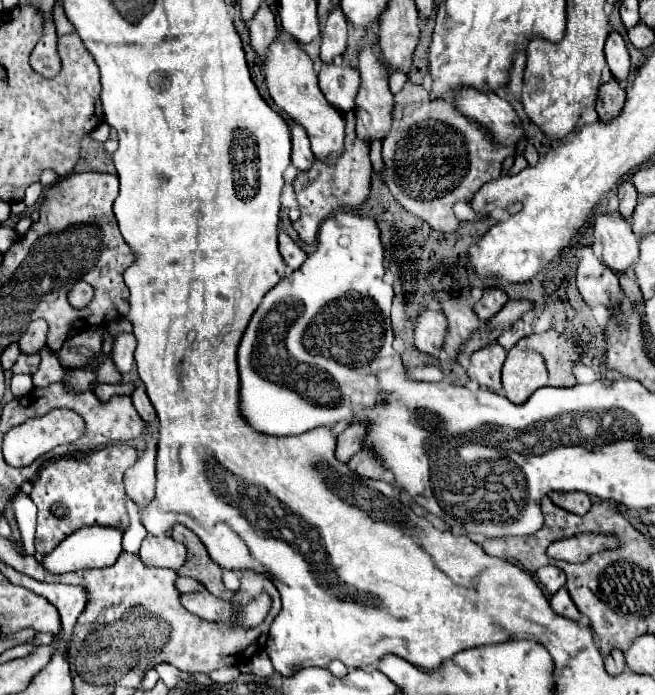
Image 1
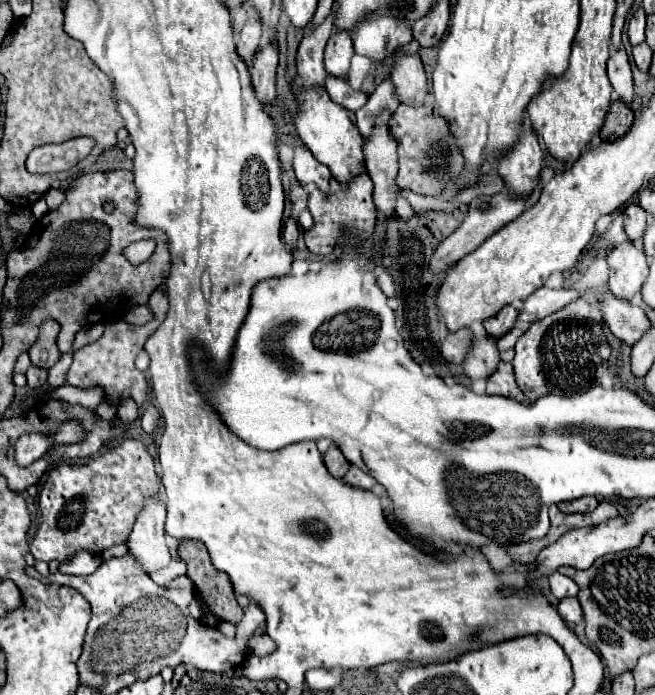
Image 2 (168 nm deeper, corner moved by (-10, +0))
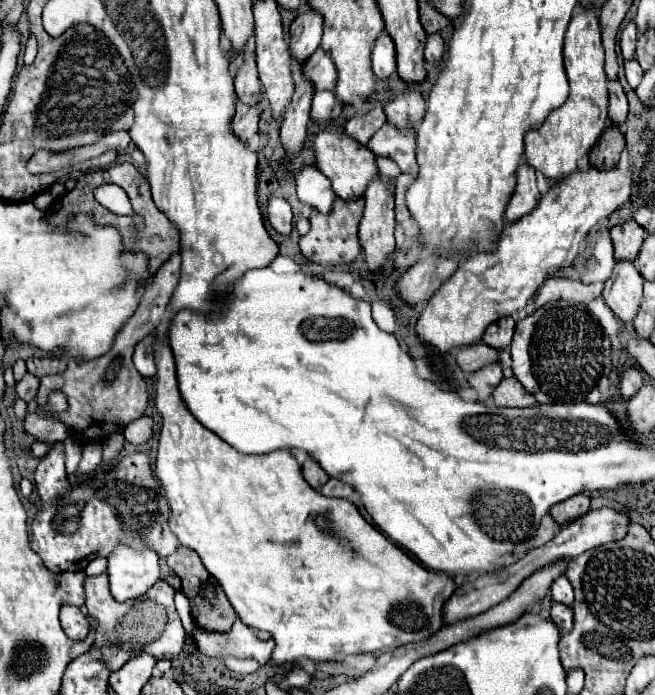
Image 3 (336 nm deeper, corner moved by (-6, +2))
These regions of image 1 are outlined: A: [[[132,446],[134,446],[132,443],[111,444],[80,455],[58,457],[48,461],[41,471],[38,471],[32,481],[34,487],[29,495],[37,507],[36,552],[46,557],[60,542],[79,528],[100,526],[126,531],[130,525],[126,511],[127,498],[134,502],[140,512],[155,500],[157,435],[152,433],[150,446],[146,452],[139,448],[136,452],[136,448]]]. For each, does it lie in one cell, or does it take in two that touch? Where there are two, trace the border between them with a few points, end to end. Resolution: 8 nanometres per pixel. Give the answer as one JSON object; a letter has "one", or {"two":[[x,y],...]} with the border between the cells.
{"A":{"two":[[140,450],[137,459],[122,477],[127,497]]}}

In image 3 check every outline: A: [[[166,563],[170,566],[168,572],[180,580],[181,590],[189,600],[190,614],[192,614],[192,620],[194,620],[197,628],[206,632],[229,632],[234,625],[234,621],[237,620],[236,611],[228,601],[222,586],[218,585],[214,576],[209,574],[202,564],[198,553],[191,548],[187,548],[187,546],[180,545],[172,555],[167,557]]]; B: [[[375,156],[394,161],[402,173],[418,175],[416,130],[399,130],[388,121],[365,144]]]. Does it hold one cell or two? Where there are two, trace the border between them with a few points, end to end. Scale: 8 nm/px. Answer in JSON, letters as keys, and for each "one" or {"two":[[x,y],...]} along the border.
{"A":"one","B":"one"}

